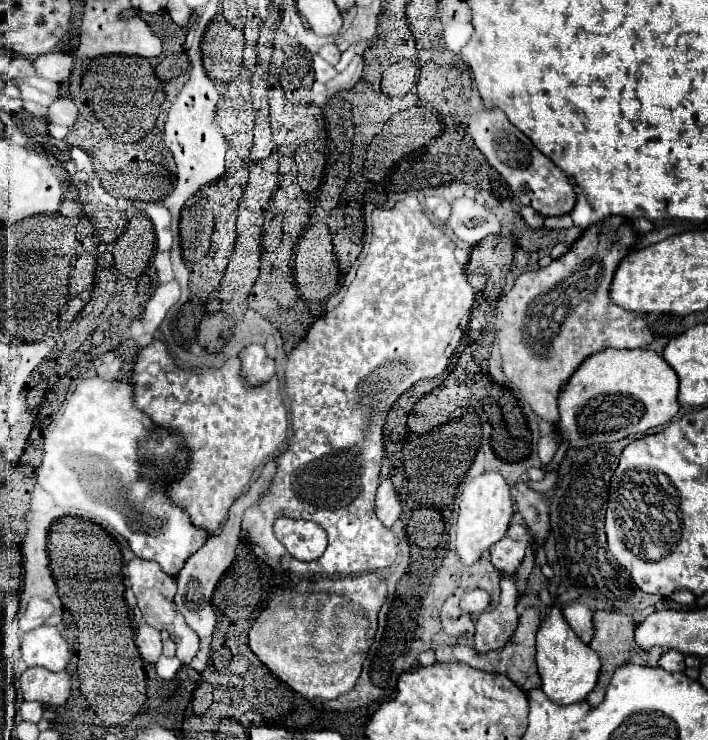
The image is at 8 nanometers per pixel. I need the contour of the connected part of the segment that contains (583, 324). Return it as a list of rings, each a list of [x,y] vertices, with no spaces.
[[[609,217],[589,229],[563,257],[549,267],[523,273],[505,295],[505,327],[499,335],[503,373],[521,389],[531,409],[553,425],[559,423],[557,399],[571,373],[585,361],[607,347],[633,349],[651,343],[651,331],[641,315],[629,313],[609,301],[609,285],[617,261],[621,261],[637,237],[631,221]]]

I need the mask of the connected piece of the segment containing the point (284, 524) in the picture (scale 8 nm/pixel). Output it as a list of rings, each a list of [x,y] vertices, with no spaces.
[[[279,517],[273,523],[273,531],[297,561],[315,561],[327,547],[327,533],[311,521],[293,521],[291,517]]]

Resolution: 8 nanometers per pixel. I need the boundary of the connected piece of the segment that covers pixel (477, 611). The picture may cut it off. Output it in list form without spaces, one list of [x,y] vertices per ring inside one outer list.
[[[475,589],[461,597],[461,609],[469,615],[481,615],[489,605],[489,595],[483,589]]]

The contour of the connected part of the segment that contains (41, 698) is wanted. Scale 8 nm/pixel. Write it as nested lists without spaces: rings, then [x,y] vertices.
[[[41,667],[25,669],[21,675],[21,691],[25,701],[37,701],[47,707],[59,707],[71,693],[71,675],[67,671],[51,673]]]

